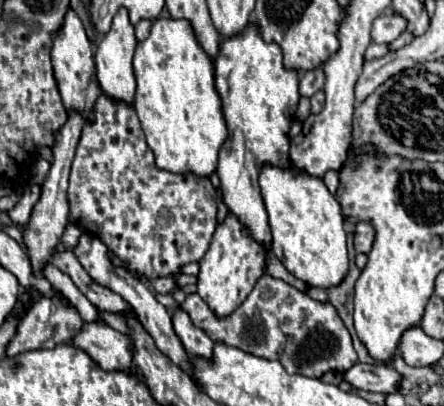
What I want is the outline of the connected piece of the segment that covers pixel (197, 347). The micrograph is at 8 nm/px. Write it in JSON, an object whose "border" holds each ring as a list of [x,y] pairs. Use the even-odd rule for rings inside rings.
{"border":[[[174,307],[172,323],[174,323],[176,335],[180,337],[184,349],[190,355],[204,355],[204,359],[212,359],[212,343],[214,341],[202,329],[198,329],[184,311]]]}

